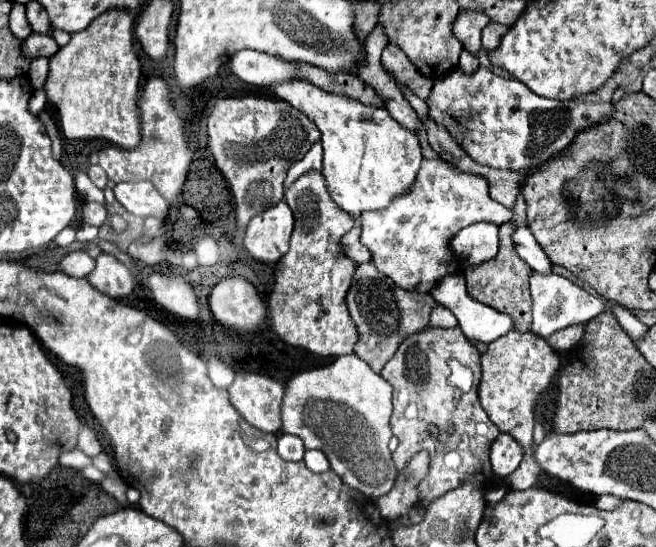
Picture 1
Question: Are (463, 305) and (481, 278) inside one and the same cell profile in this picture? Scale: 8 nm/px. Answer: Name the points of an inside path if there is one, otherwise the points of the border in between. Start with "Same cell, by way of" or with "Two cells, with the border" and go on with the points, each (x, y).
Two cells, with the border (464, 273), (468, 295), (477, 300), (477, 302), (487, 304), (487, 306), (491, 306), (491, 308), (495, 308), (495, 310), (512, 317), (514, 329)

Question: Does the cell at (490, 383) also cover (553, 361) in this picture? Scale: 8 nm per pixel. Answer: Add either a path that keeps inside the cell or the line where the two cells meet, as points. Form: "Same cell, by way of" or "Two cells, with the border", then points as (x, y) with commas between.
Same cell, by way of (501, 384), (508, 390), (541, 376)

